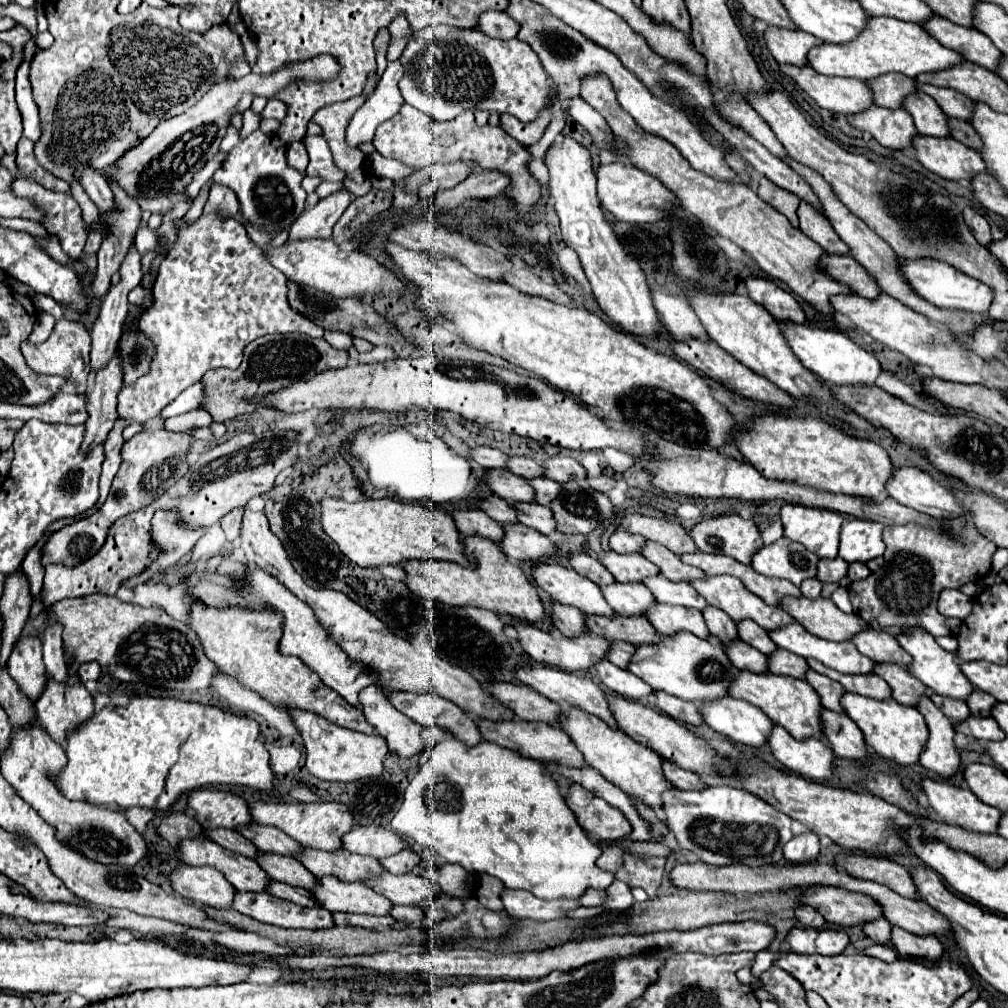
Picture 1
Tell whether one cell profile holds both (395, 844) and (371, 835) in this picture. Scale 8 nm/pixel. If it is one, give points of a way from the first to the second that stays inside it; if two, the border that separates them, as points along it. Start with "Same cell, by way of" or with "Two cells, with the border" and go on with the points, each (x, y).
Same cell, by way of (383, 840)

